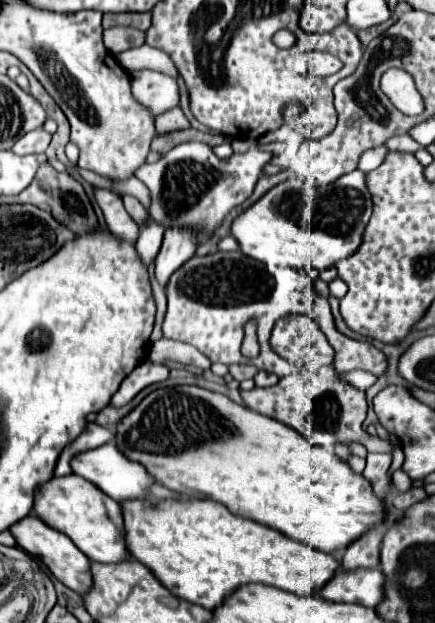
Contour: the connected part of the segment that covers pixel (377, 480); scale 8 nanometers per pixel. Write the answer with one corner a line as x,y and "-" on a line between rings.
368,453
366,457
364,477
374,485
374,491
380,497
386,497
386,491
390,485
390,475
388,475
390,461
392,461
392,455
388,453

